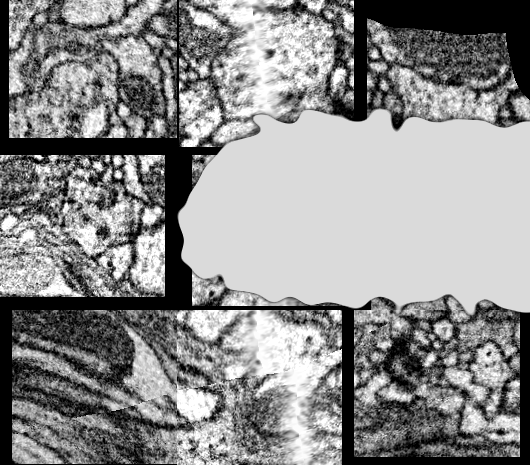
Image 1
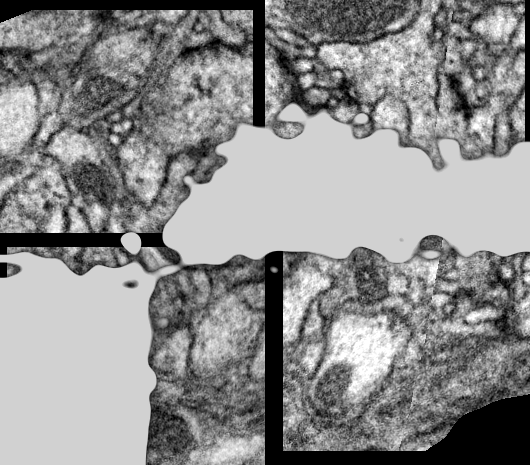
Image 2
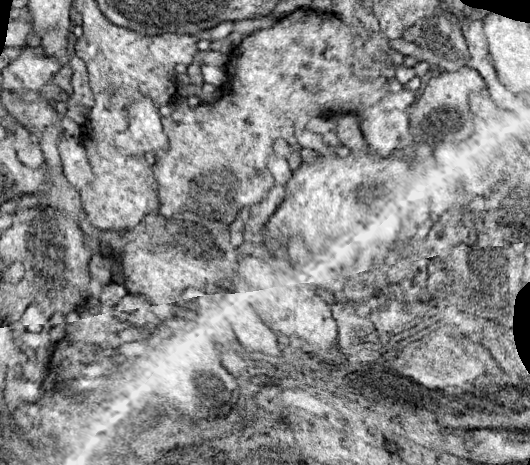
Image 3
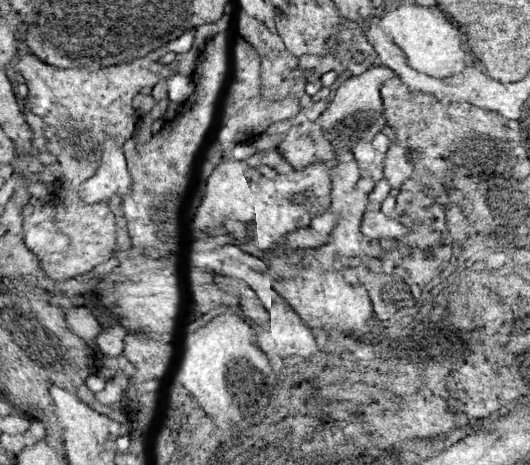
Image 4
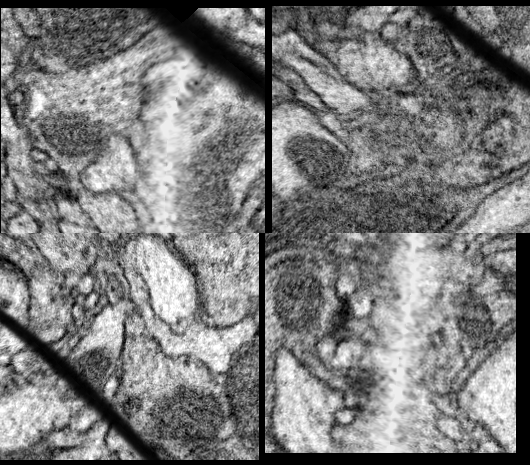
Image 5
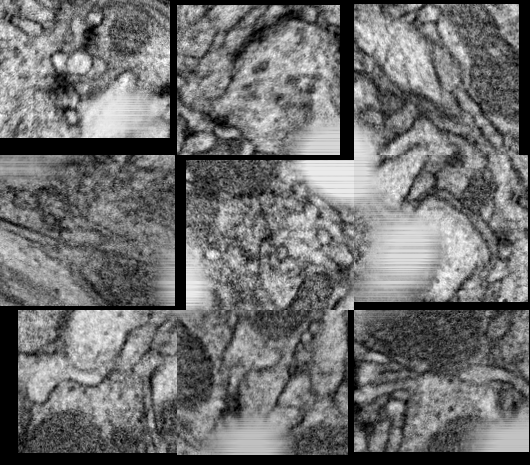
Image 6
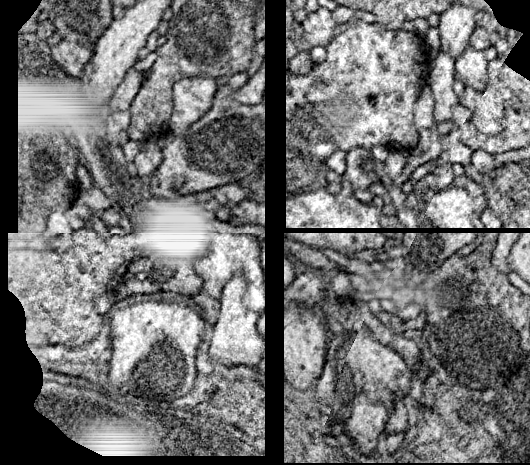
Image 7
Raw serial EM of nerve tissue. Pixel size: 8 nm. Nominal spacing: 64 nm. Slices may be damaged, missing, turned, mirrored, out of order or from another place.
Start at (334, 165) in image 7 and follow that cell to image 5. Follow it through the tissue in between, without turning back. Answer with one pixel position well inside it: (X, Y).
(0, 374)

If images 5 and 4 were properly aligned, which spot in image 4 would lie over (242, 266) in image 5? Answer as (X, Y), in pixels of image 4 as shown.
(516, 35)

